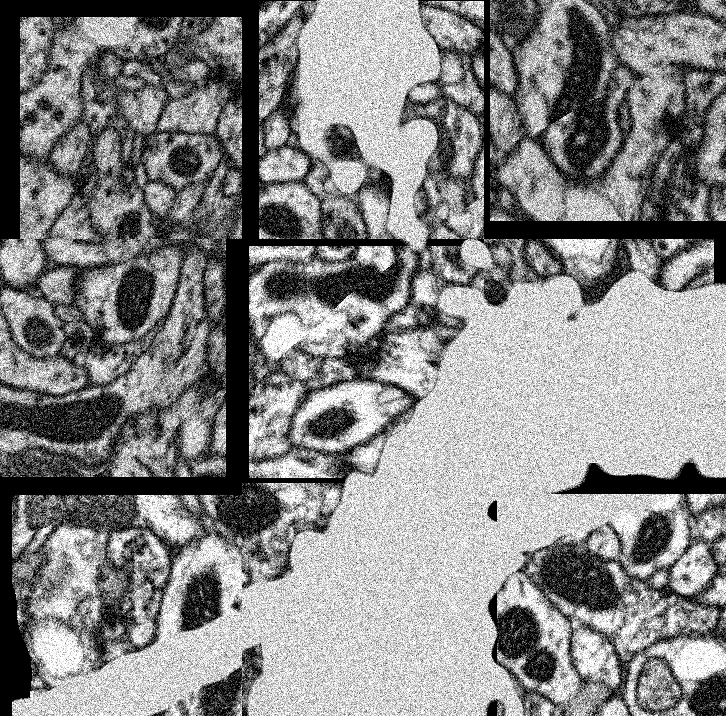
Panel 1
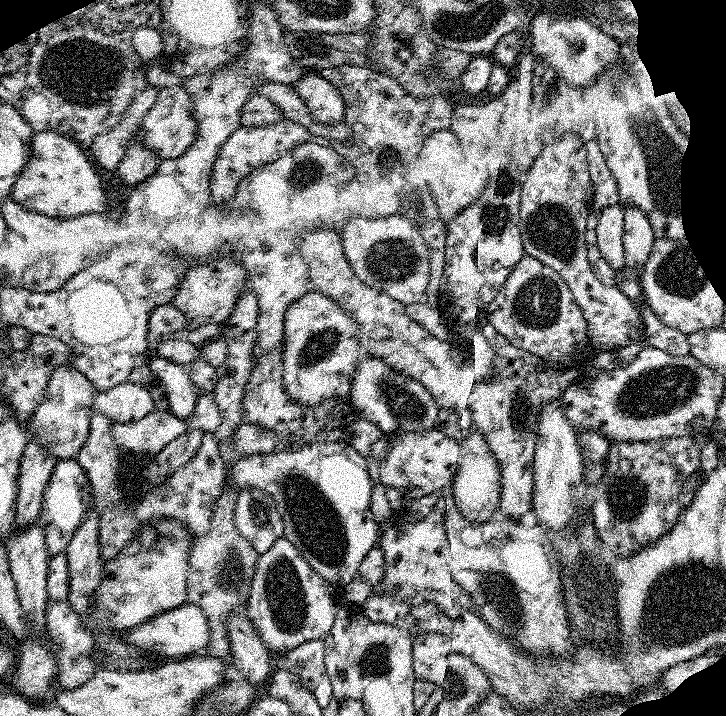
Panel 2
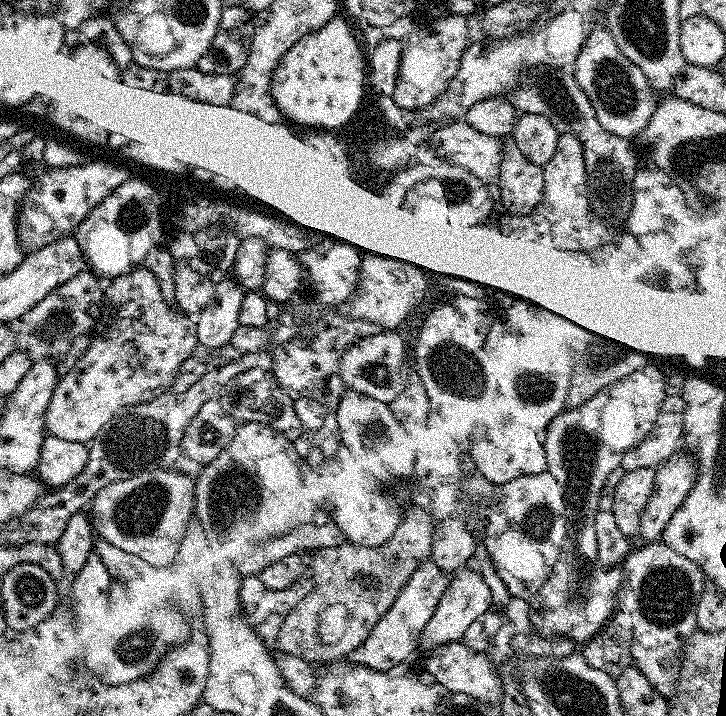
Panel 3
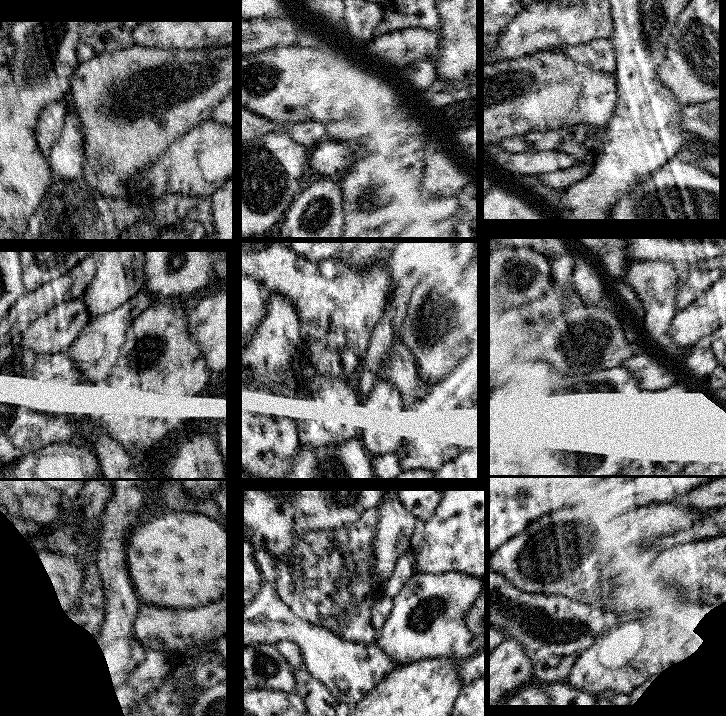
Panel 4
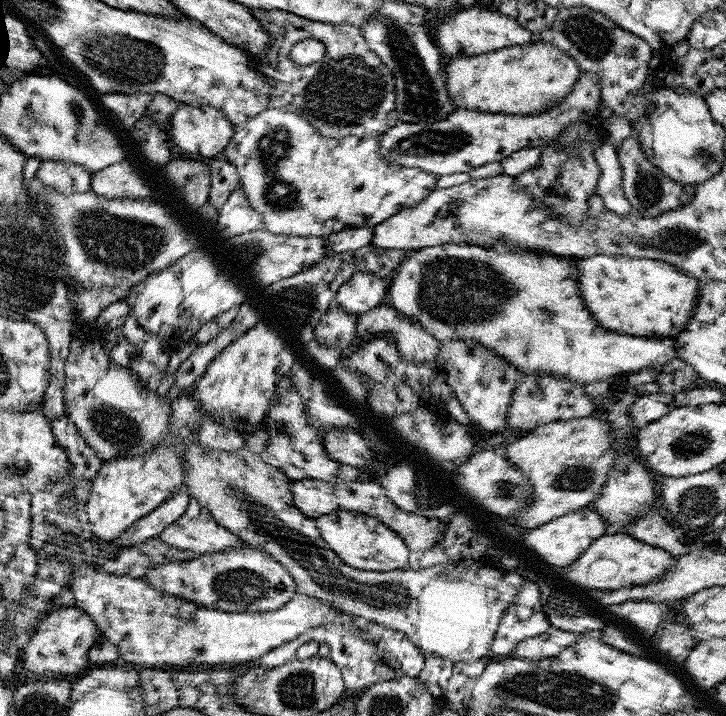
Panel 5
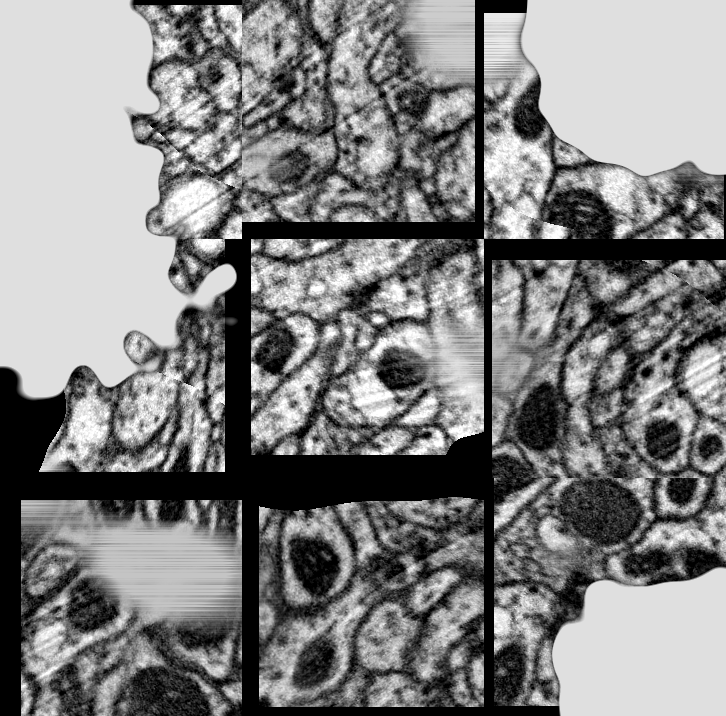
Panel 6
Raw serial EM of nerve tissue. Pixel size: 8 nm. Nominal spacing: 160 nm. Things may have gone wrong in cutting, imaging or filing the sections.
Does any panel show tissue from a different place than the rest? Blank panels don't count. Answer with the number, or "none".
none

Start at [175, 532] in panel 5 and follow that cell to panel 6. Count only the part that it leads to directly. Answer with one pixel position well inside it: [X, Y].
[432, 113]

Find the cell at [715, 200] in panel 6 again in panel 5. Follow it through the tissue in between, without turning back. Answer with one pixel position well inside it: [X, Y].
[539, 402]

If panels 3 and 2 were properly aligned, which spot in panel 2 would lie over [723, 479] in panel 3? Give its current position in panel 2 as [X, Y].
[668, 163]

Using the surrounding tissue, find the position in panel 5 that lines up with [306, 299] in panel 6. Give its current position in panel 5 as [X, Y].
[293, 581]

